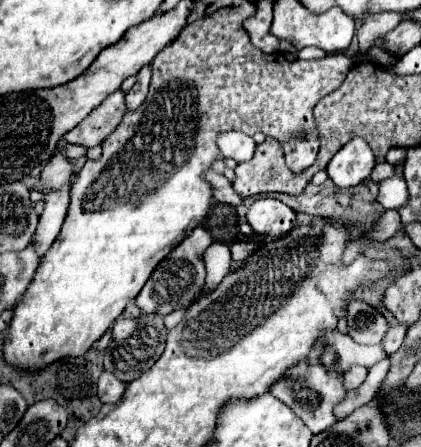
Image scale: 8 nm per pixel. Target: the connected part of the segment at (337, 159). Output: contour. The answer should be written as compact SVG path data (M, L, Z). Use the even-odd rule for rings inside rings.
M352 138L334 154L326 172L338 188L352 188L364 182L374 166L376 158L370 146L362 138Z

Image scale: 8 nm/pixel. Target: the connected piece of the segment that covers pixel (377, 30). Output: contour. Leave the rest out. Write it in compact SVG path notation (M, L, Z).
M392 12L390 14L372 14L372 16L368 16L364 20L364 24L360 26L358 34L356 34L360 45L360 52L357 56L363 56L364 53L362 52L366 52L378 36L394 30L400 24L400 20L402 20L402 16L400 14L392 14Z

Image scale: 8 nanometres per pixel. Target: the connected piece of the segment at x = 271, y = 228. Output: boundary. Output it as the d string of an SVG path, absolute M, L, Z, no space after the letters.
M260 198L248 208L246 220L252 226L256 236L276 238L276 236L282 236L282 232L288 232L294 228L296 212L280 200Z

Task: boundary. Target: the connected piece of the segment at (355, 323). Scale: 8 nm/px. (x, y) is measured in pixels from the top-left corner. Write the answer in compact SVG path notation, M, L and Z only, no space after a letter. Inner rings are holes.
M352 300L348 304L348 334L358 344L380 344L388 332L388 320L370 304Z

